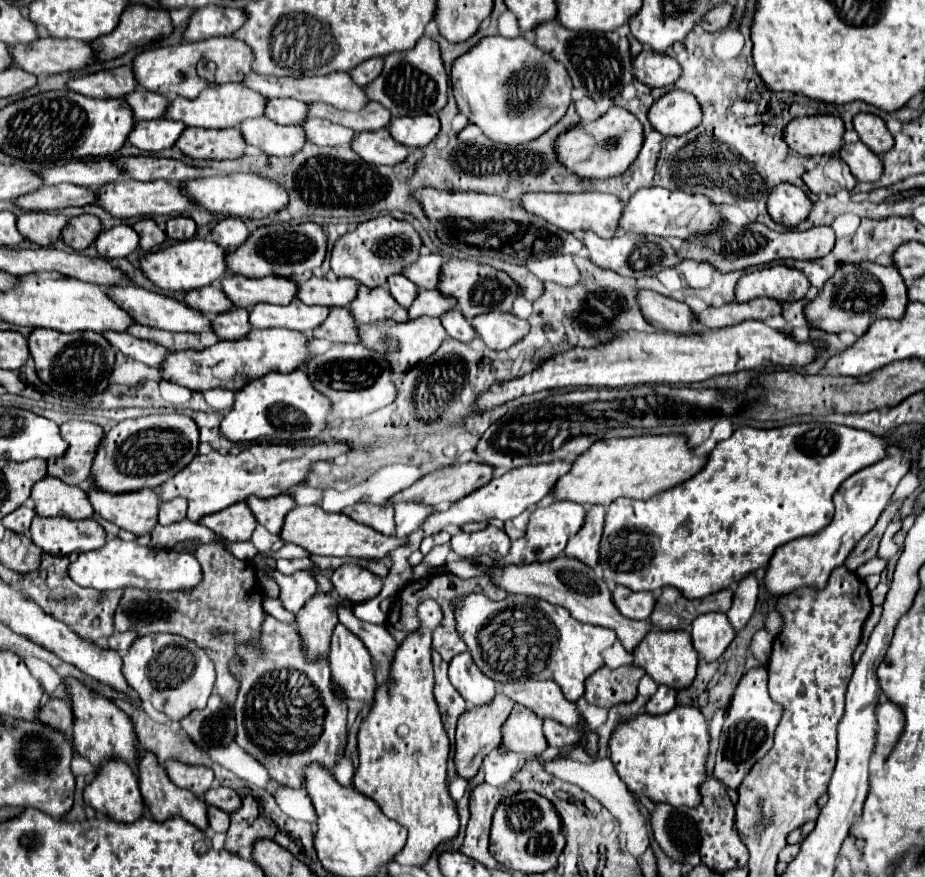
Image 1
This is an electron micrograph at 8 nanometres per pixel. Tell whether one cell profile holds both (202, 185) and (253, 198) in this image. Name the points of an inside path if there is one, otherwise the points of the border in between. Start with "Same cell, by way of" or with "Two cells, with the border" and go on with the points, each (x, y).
Same cell, by way of (228, 194)

